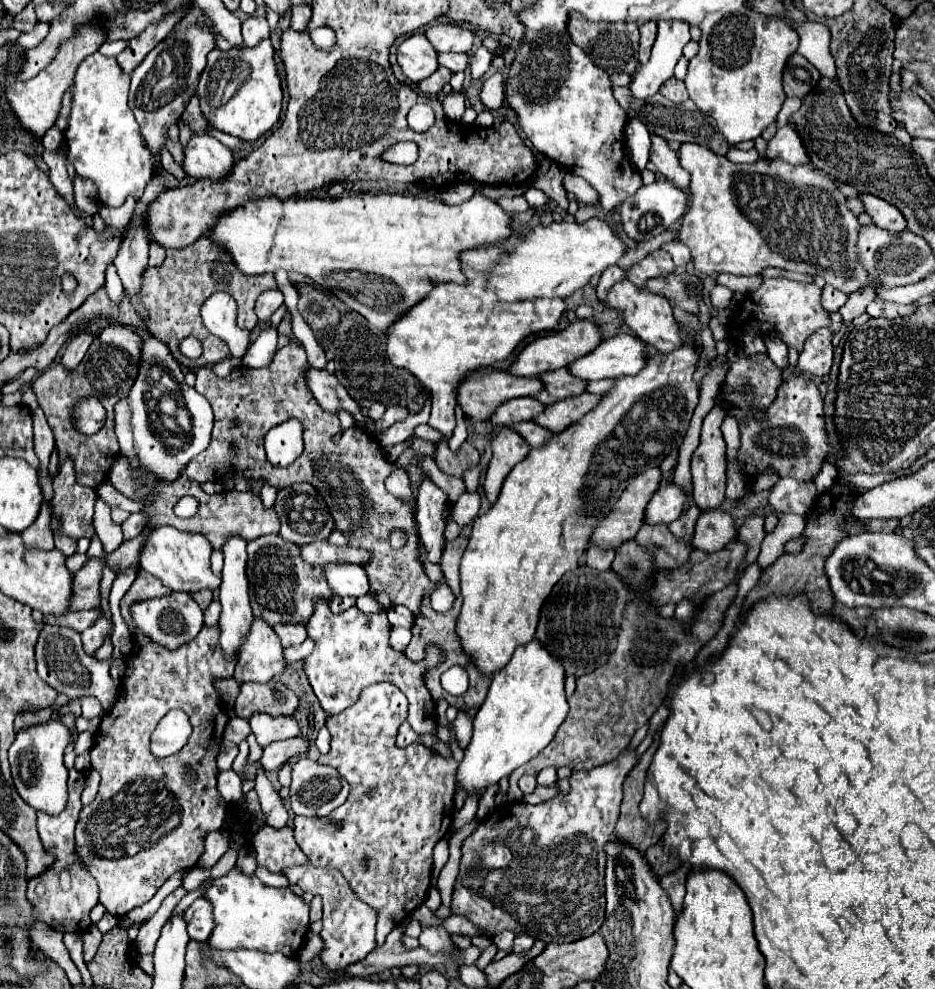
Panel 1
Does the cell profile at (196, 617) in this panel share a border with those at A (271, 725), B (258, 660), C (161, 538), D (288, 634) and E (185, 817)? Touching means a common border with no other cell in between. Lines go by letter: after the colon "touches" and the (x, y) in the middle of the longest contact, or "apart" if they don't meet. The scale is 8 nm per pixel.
A: apart
B: apart
C: touches (181, 590)
D: apart
E: touches (148, 636)

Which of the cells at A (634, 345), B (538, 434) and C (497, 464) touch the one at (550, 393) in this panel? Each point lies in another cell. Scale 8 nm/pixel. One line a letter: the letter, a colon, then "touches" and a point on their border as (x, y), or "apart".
A: touches (575, 376)
B: apart
C: apart

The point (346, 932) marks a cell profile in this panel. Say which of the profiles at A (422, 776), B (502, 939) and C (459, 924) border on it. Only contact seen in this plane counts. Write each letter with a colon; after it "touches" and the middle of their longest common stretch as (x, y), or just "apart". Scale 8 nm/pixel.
A: touches (354, 893)
B: apart
C: apart

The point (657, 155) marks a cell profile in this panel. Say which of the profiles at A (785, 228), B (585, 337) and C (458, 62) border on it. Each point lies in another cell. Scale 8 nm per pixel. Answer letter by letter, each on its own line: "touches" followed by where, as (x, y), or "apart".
A: touches (684, 169)
B: apart
C: apart

